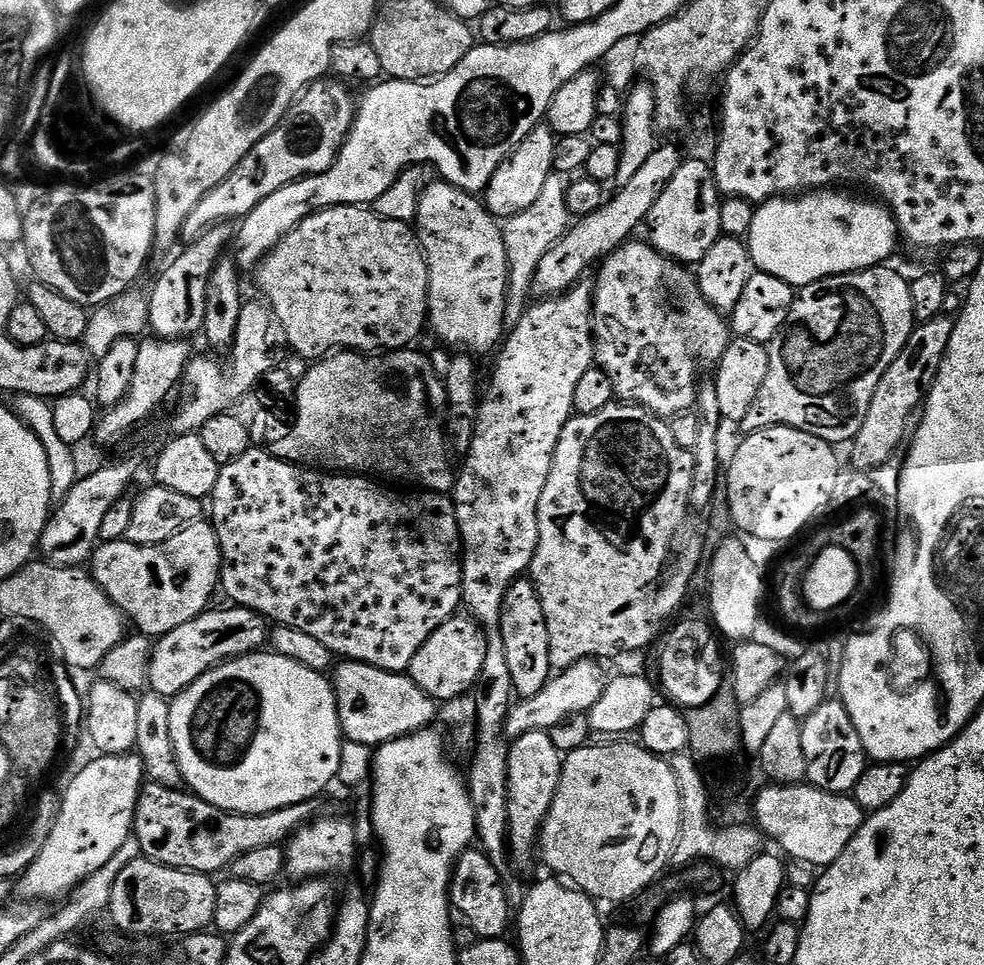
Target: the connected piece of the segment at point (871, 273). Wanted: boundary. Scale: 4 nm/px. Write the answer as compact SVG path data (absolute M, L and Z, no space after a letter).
M877 266L867 268L861 272L847 272L841 276L831 276L801 288L795 293L792 309L782 326L782 330L778 330L778 334L768 345L770 371L766 373L766 382L762 382L762 390L758 390L758 398L754 398L754 406L750 406L746 418L742 418L742 422L738 426L741 433L747 434L758 430L766 430L767 428L786 426L787 428L797 428L806 434L822 438L827 444L833 446L840 446L843 440L845 442L855 440L858 430L862 430L862 422L866 418L866 410L870 410L870 398L874 398L874 390L878 390L878 382L882 382L882 374L886 374L886 370L890 370L890 362L894 362L894 358L898 358L902 346L906 346L906 342L916 324L914 306L910 302L909 277L907 275L904 277L902 273L895 272L894 269L888 267L892 266Z

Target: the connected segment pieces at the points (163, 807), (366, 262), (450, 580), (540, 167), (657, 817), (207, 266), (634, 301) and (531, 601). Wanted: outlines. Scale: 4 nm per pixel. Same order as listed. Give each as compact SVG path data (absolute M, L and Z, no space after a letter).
M145 783L136 796L136 813L132 819L134 837L140 844L141 853L147 859L165 864L171 868L184 868L187 872L206 872L216 874L219 868L227 869L239 856L250 850L280 846L287 841L296 829L307 824L317 815L315 803L295 804L270 814L238 814L227 812L188 790L167 789L156 783Z
M347 204L337 208L324 208L320 212L313 212L307 216L274 250L269 256L264 257L254 269L256 284L260 287L260 292L268 296L267 303L274 317L275 323L284 331L284 336L288 339L291 351L295 355L303 356L309 362L315 362L331 353L333 350L351 350L363 352L365 354L380 354L385 350L404 350L420 336L420 331L426 328L428 318L428 259L424 256L424 250L420 246L420 238L409 225L402 222L390 222L386 218L376 215L375 212L364 206Z
M253 446L248 449L246 454L242 454L242 458L238 458L234 462L223 465L218 474L218 482L214 486L210 497L210 523L212 529L216 532L218 538L218 546L220 547L220 582L219 587L222 592L229 596L233 605L241 608L248 608L252 612L258 613L265 620L273 625L281 628L293 628L302 634L311 634L317 642L322 642L322 646L326 646L326 650L332 652L333 657L343 658L345 660L357 660L363 664L369 664L375 668L381 668L387 672L403 672L407 673L410 662L414 658L414 654L418 654L418 650L422 646L422 642L426 642L426 638L430 638L430 634L434 634L434 630L438 630L438 626L442 626L446 621L451 620L453 616L461 611L464 595L462 594L462 570L460 569L460 561L462 553L460 551L460 531L458 530L458 522L456 521L456 505L452 503L447 495L430 492L427 490L408 490L404 492L391 492L388 488L379 488L375 479L369 478L364 474L333 474L327 470L317 470L312 466L301 466L292 464L288 460L279 460L273 456L271 451L264 452L259 446Z
M541 122L534 130L530 130L530 134L526 134L526 138L511 152L508 159L500 163L498 170L494 170L494 178L490 178L488 187L482 193L484 206L491 216L505 221L534 206L538 194L542 194L542 186L546 186L546 178L554 174L552 167L557 139L556 133L547 123Z
M600 742L604 744L593 743L591 746L585 746L567 753L563 757L562 767L560 769L560 781L558 790L554 794L554 802L544 819L544 825L540 827L540 839L538 841L538 856L544 859L544 864L549 868L549 873L571 882L580 891L585 892L587 896L592 897L593 901L616 900L623 902L634 898L647 884L652 884L669 867L671 861L671 852L675 848L675 840L679 832L679 796L677 783L674 782L673 771L670 770L668 760L655 756L653 752L647 752L639 743L620 744L624 742Z
M231 223L215 224L199 238L187 245L188 249L161 274L156 285L150 288L148 325L151 335L161 340L183 340L192 338L204 326L206 318L206 282L220 257L229 251L234 240Z
M633 238L627 244L621 244L619 248L613 250L610 255L604 257L599 265L600 273L594 279L594 291L592 294L592 336L596 339L596 359L595 363L610 378L613 397L617 401L625 404L637 404L640 408L645 408L647 412L661 418L671 418L683 412L693 411L696 407L696 389L698 387L698 377L701 375L700 368L715 366L720 363L722 354L726 354L726 346L734 339L734 333L726 319L725 313L719 312L712 303L702 294L699 279L692 276L685 265L671 260L670 257L662 255L651 243Z
M531 579L515 580L506 590L506 598L502 598L500 633L506 650L506 663L510 666L513 693L520 698L538 694L538 690L546 686L554 670L550 666L546 614L542 614L542 602L538 598L538 590Z

